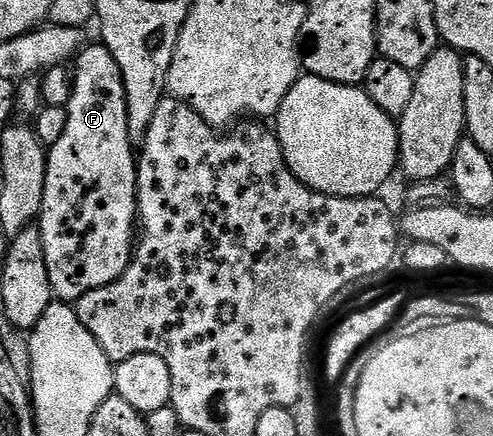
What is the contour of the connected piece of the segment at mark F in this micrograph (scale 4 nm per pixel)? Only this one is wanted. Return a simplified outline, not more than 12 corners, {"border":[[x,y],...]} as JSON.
{"border":[[74,59],[38,226],[75,304],[130,265],[137,156],[118,61]]}

